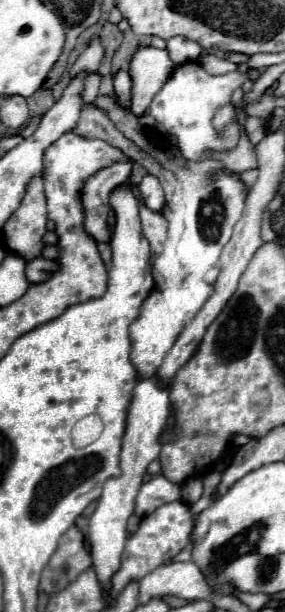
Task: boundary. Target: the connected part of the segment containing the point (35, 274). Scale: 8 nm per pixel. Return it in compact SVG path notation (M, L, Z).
M36 257L36 259L32 259L32 261L26 263L26 279L30 283L42 283L44 279L50 277L52 271L56 271L56 267L58 267L56 261Z

